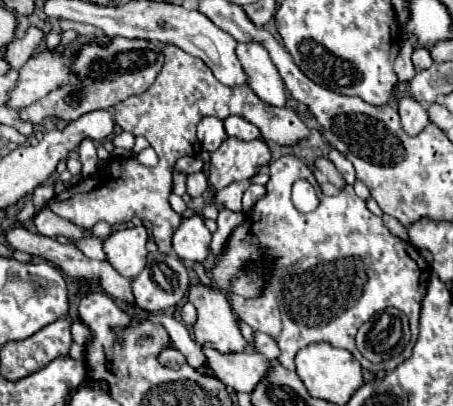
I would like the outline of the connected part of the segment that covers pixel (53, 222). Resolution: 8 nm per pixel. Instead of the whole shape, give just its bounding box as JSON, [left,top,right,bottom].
[33,207,83,239]

